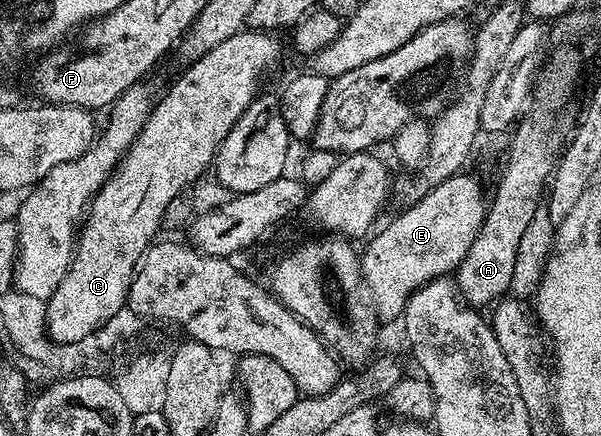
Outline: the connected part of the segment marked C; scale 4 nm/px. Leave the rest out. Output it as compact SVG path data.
M243 30L232 34L232 38L228 38L228 42L220 42L220 46L208 50L208 54L204 54L204 58L200 58L196 62L185 65L181 70L182 77L167 90L163 96L150 109L150 116L138 137L132 142L129 150L122 155L118 162L118 167L104 182L104 186L96 193L94 199L90 202L90 207L86 209L84 221L80 226L80 231L76 237L74 245L74 257L70 263L68 274L64 274L64 282L60 282L60 286L50 295L50 299L46 303L46 334L58 344L78 343L92 335L98 328L104 327L105 323L112 318L113 315L127 307L130 298L130 283L134 277L138 261L142 255L146 253L147 248L155 243L156 237L159 235L162 219L164 218L164 210L168 206L168 202L172 202L172 198L176 198L176 194L187 191L191 186L197 185L199 181L207 175L208 169L214 163L214 156L220 150L220 146L224 142L224 138L228 138L228 134L232 130L232 126L236 126L236 122L240 118L240 114L244 114L244 110L248 110L248 106L253 102L255 96L259 95L258 79L261 78L265 68L270 67L278 60L278 55L282 52L282 44L277 40L277 35L260 32L257 30Z

